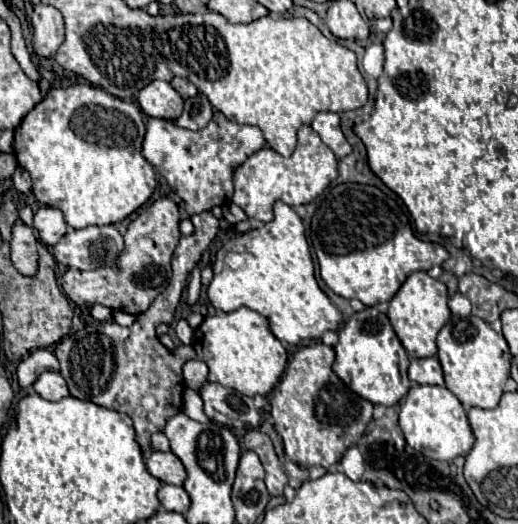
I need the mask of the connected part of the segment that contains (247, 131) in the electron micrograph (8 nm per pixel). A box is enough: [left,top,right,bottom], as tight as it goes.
[142,111,266,215]

